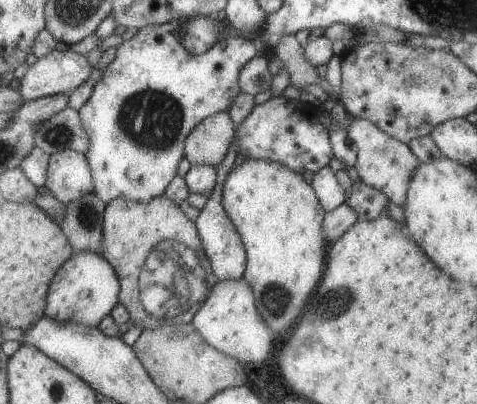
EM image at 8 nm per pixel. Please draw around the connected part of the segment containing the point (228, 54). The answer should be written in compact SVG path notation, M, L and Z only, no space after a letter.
M179 22L140 28L133 38L117 47L115 59L103 71L87 103L78 110L89 137L85 157L91 169L94 193L106 205L118 198L149 203L155 197L164 196L169 183L177 176L189 133L205 117L221 111L229 112L231 103L242 93L239 71L256 57L258 48L254 43L237 35L227 35L206 53L190 54L179 29Z

